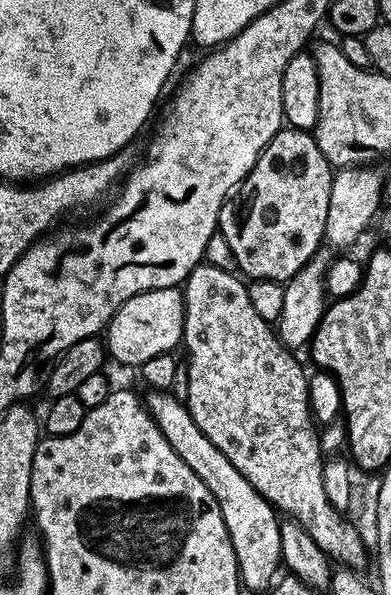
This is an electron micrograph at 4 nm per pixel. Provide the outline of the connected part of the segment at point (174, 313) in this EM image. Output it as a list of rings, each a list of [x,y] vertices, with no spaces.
[[[178,288],[154,289],[133,295],[116,309],[105,326],[105,348],[113,362],[142,367],[145,359],[180,348],[183,340],[183,294]]]

